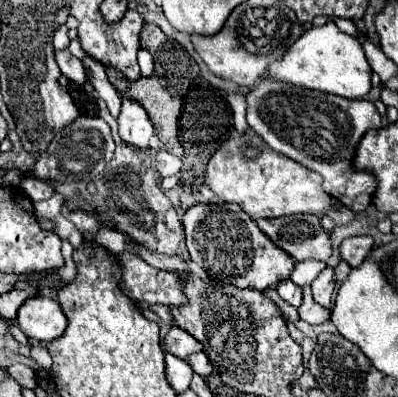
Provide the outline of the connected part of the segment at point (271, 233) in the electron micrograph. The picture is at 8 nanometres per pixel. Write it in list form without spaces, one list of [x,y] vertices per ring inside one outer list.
[[[312,213],[286,215],[280,219],[256,219],[258,227],[274,245],[294,257],[294,261],[328,261],[332,255],[332,239],[324,231],[320,217]]]

